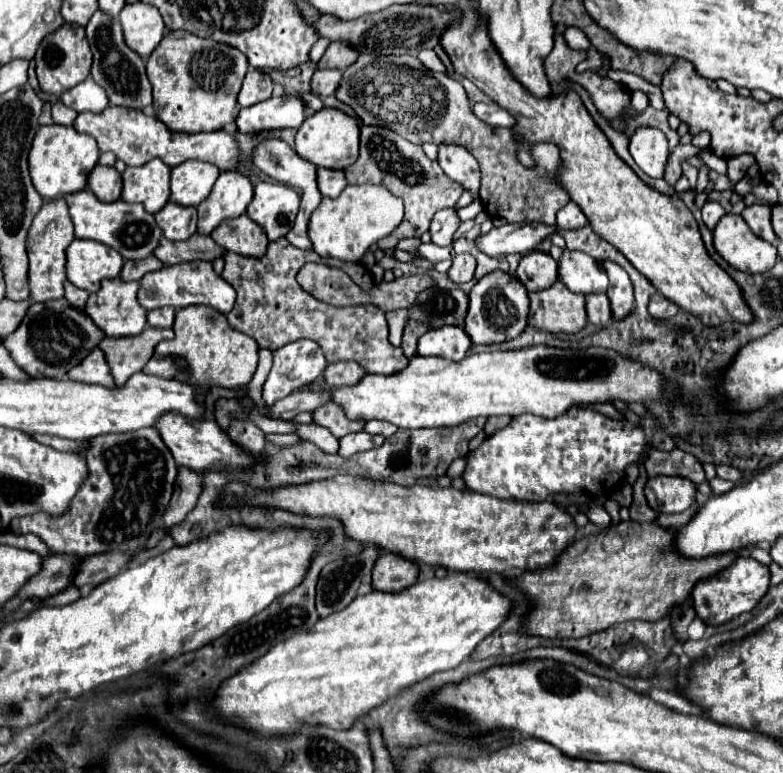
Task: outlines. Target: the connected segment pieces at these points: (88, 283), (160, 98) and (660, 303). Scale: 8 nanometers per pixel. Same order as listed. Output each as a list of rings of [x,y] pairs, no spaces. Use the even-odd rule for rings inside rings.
[[[73,240],[67,248],[67,280],[83,290],[97,292],[103,278],[119,276],[121,254],[95,240]]]
[[[169,30],[159,46],[147,60],[147,78],[153,88],[153,110],[169,130],[177,132],[213,132],[223,130],[227,124],[233,124],[241,106],[237,104],[237,94],[241,82],[249,68],[247,56],[227,44],[215,42],[211,38],[199,38],[185,30]]]
[[[655,294],[651,300],[649,300],[649,314],[657,320],[667,320],[671,316],[677,314],[677,306],[673,302],[669,302],[667,298],[663,298],[661,294]]]

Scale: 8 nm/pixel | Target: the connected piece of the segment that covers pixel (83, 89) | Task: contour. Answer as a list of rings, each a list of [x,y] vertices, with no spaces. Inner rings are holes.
[[[89,76],[81,84],[73,86],[71,90],[61,94],[61,102],[77,112],[103,112],[109,106],[109,98],[97,82]]]

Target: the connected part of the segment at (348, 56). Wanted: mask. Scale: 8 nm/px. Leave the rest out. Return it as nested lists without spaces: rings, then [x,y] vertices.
[[[339,40],[339,42],[331,42],[329,48],[325,50],[323,58],[317,62],[319,68],[339,68],[339,70],[345,70],[349,68],[355,60],[357,60],[359,52],[355,50],[353,44],[345,42],[345,40]]]

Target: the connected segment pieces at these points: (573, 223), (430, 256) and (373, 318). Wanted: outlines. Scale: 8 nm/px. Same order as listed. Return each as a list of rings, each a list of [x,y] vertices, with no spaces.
[[[569,202],[561,212],[557,212],[557,226],[563,230],[577,230],[587,224],[589,224],[587,216],[581,212],[581,208],[575,202]]]
[[[429,242],[429,244],[421,244],[421,246],[419,246],[419,252],[421,252],[427,260],[431,260],[433,264],[437,264],[437,262],[441,262],[441,260],[451,260],[451,258],[455,256],[455,252],[453,252],[451,246],[439,248],[439,246],[433,246],[431,242]]]
[[[285,238],[269,242],[269,248],[261,258],[245,258],[235,252],[227,252],[223,258],[225,270],[221,276],[237,290],[237,302],[233,310],[227,314],[227,320],[231,328],[255,338],[259,348],[277,350],[289,342],[309,338],[321,346],[327,362],[353,360],[361,364],[369,374],[389,376],[401,372],[409,364],[409,358],[401,352],[401,348],[391,346],[391,342],[387,340],[387,320],[385,312],[379,306],[325,306],[311,294],[307,294],[295,280],[295,274],[299,272],[303,262],[325,262],[347,272],[359,288],[371,288],[373,278],[363,264],[321,258],[317,252],[297,250],[295,246],[289,246]]]

